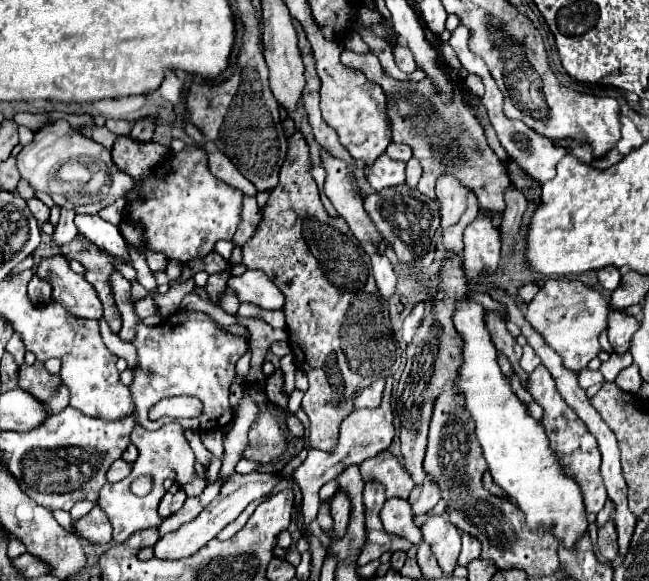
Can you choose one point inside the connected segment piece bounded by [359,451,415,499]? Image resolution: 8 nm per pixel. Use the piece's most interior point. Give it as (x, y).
(385, 469)

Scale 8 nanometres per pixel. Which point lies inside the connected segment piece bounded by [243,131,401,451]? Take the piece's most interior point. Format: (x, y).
(325, 275)

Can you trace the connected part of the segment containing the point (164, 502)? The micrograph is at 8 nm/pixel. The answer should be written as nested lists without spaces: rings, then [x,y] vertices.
[[[173,485],[173,487],[165,493],[165,497],[161,499],[159,515],[161,515],[163,519],[165,519],[165,517],[169,517],[169,515],[173,515],[175,511],[179,511],[179,509],[181,509],[181,505],[185,503],[185,499],[187,499],[185,491],[183,491],[179,485]]]

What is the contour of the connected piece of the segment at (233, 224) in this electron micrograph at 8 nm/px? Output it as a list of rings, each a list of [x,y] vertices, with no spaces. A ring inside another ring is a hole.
[[[185,147],[181,153],[169,155],[143,183],[145,199],[133,203],[129,217],[145,225],[145,239],[149,249],[163,251],[167,259],[181,263],[193,257],[205,257],[213,251],[219,239],[231,241],[241,223],[243,193],[217,181],[209,173],[209,163],[199,147]]]

